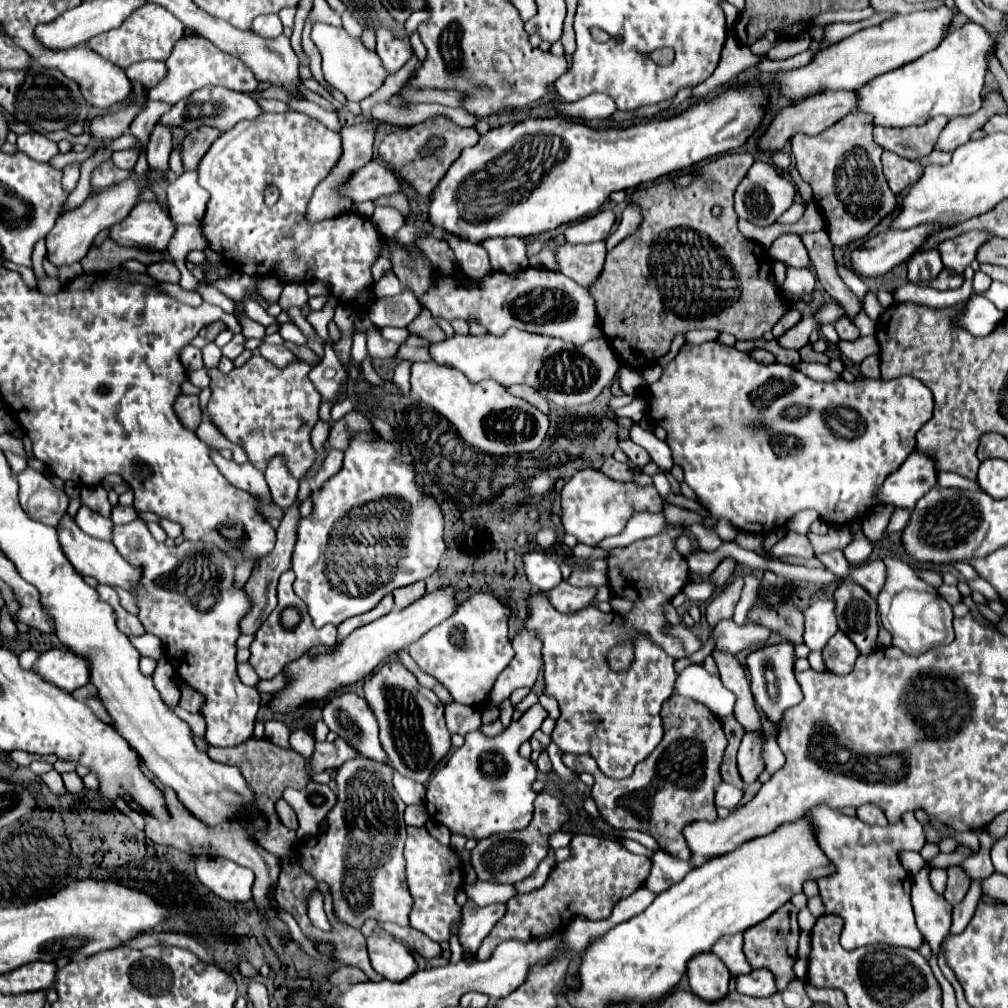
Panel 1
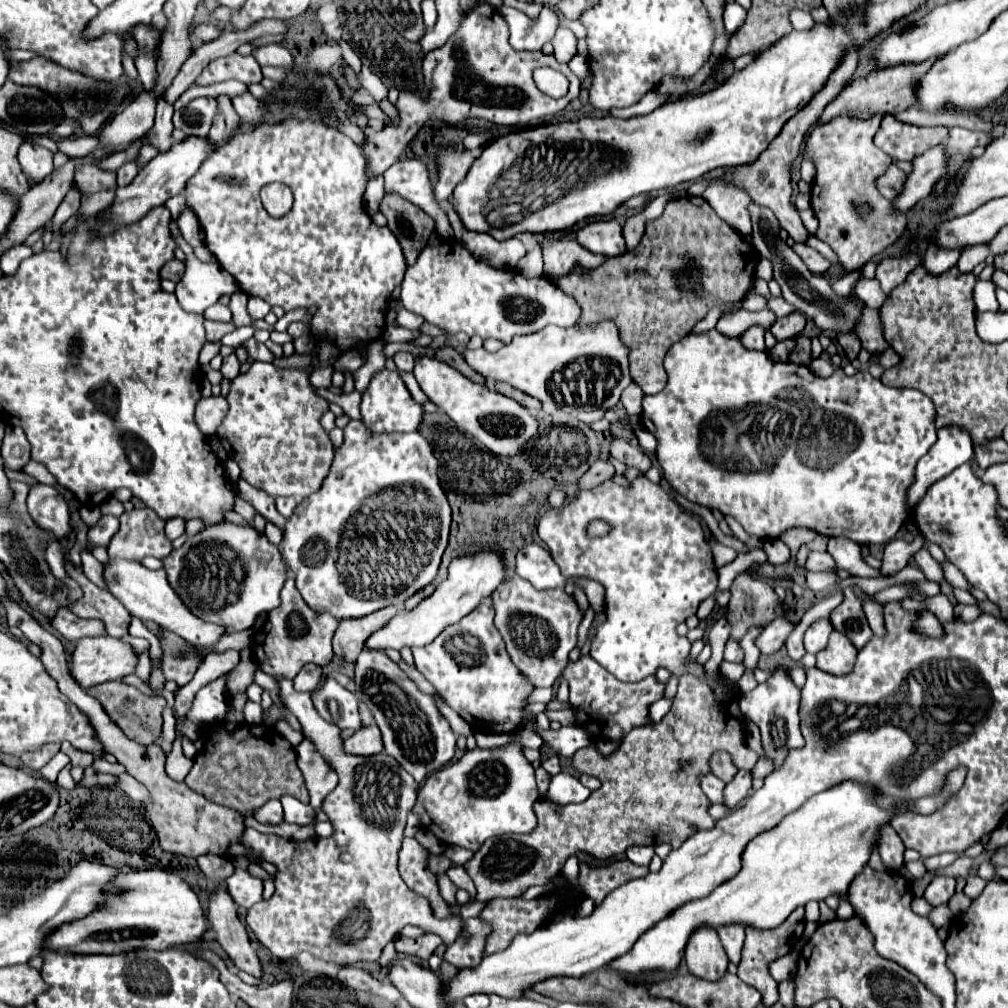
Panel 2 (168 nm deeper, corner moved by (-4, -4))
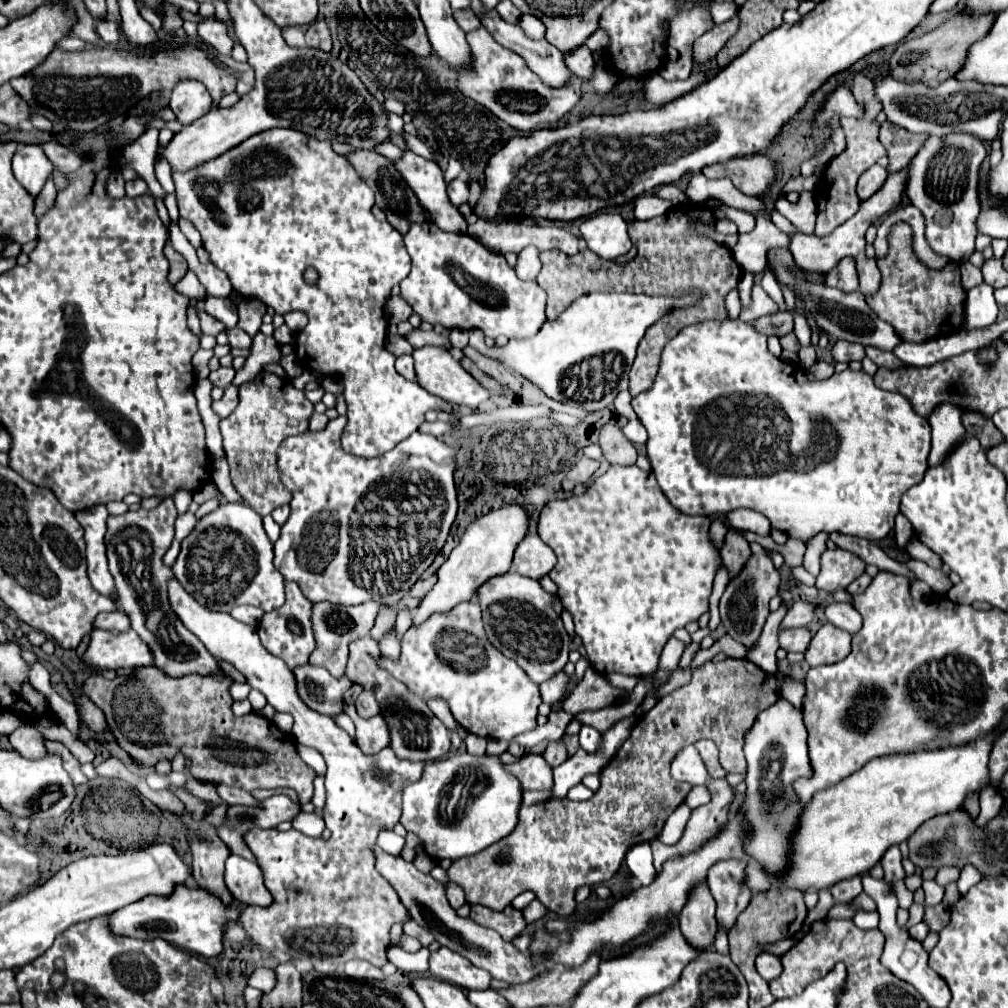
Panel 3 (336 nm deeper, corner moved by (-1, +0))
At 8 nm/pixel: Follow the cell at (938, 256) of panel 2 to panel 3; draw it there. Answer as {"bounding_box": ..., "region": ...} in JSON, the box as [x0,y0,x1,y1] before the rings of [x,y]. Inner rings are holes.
{"bounding_box":[905,134,987,264],"region":[[[947,134],[943,138],[931,136],[907,166],[905,194],[917,206],[927,222],[927,240],[937,254],[949,256],[961,264],[975,250],[975,218],[981,210],[979,202],[979,168],[987,150],[979,138],[969,134]]]}

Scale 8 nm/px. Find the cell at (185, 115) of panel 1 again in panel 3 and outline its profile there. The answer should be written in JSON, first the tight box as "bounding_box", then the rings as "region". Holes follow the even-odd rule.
{"bounding_box":[169,80,213,124],"region":[[[181,80],[173,88],[173,96],[171,96],[169,106],[175,112],[179,122],[191,124],[193,120],[201,118],[205,112],[211,110],[213,100],[211,100],[211,94],[201,86],[201,82]]]}

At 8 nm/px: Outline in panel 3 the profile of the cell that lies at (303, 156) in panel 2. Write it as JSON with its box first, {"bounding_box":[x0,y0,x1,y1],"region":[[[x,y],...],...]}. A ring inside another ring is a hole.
{"bounding_box":[171,130,459,458],"region":[[[265,130],[207,162],[203,170],[193,168],[185,174],[171,172],[171,176],[181,218],[199,230],[209,260],[229,276],[233,290],[243,298],[261,300],[277,314],[291,310],[307,314],[309,324],[297,334],[295,354],[305,368],[325,376],[337,376],[343,382],[347,426],[341,444],[347,452],[363,458],[389,452],[423,424],[427,410],[447,412],[449,422],[455,426],[453,430],[459,430],[453,404],[429,394],[417,382],[401,378],[393,366],[395,356],[385,348],[385,302],[393,286],[409,274],[411,258],[405,250],[403,236],[389,222],[375,220],[371,214],[375,204],[373,190],[341,154],[331,150],[331,142],[309,138],[297,130]],[[307,268],[317,270],[319,278],[315,284],[305,282],[303,274]]]}

